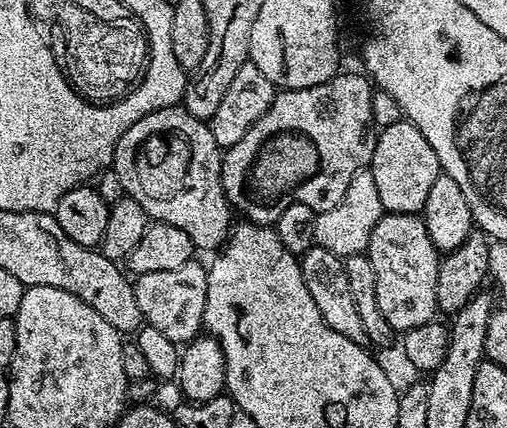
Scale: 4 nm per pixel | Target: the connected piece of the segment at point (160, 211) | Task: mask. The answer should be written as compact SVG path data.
M185 106L158 108L124 130L114 147L112 171L122 183L123 193L140 202L151 221L171 224L176 226L176 230L184 230L195 249L202 251L203 248L204 251L213 253L225 245L232 231L232 204L227 189L226 192L222 189L223 155L223 149L218 147L216 138L212 138L212 130L207 121L198 120Z

